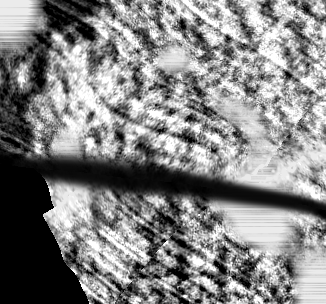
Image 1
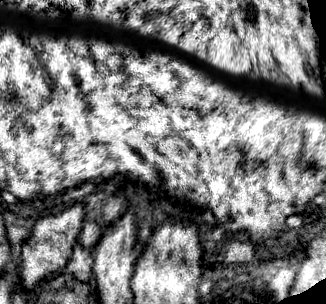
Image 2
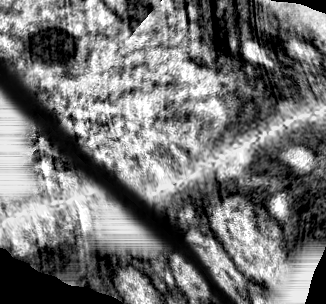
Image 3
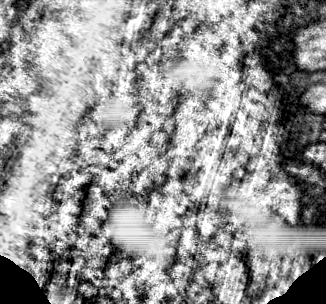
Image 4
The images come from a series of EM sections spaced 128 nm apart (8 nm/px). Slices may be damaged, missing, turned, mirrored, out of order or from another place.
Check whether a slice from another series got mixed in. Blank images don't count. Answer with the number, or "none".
none

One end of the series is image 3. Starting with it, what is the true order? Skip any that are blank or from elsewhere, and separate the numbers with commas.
3, 2, 4, 1

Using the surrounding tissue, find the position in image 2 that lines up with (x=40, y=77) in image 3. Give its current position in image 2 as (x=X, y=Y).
(x=226, y=14)

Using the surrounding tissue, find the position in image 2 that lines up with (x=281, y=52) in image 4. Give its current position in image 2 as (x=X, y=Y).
(x=174, y=255)

